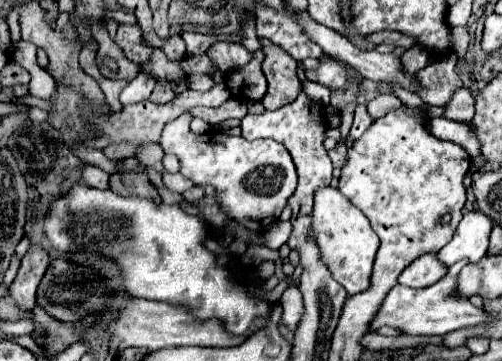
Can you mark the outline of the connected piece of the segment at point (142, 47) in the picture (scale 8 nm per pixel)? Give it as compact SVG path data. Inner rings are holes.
M120 25L114 41L116 41L116 45L124 51L124 55L126 55L130 61L138 63L138 65L148 63L152 51L154 51L154 47L146 45L146 41L144 41L142 31L140 31L138 25Z

